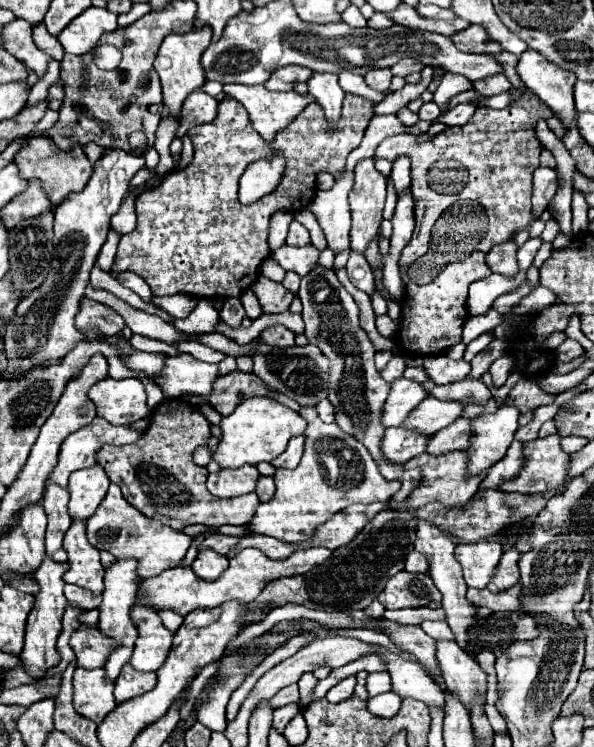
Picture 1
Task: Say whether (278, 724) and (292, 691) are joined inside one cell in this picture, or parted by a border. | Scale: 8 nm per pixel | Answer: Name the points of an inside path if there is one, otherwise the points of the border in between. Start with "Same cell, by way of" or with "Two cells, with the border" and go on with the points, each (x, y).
Two cells, with the border (274, 710), (279, 710), (280, 708), (289, 706), (290, 704), (298, 704)

